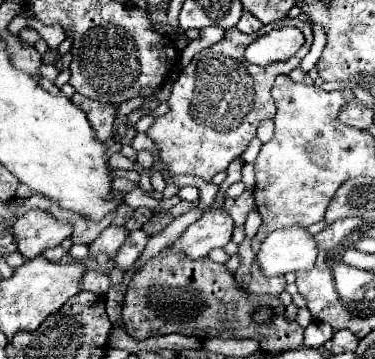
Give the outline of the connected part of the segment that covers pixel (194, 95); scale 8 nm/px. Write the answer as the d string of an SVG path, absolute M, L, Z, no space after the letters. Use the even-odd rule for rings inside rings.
M283 18L263 26L255 34L243 34L237 28L231 28L221 42L197 54L173 82L173 92L167 100L169 112L157 116L147 130L147 136L161 150L161 158L169 166L171 174L193 174L203 180L211 180L217 172L227 170L229 162L241 156L249 140L255 138L257 124L275 116L275 102L271 98L275 76L289 74L293 68L297 68L299 60L309 52L311 42L311 24L297 18ZM281 26L299 28L305 36L303 48L291 56L291 60L287 60L287 68L253 68L245 60L245 48L265 32Z

